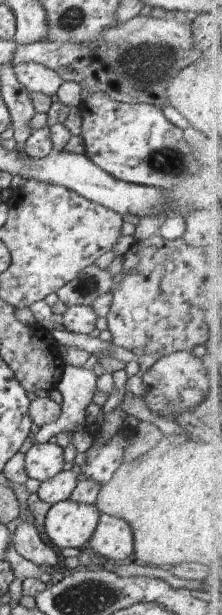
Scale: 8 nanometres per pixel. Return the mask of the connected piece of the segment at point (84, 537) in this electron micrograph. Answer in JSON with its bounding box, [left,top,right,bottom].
[41,499,99,548]

